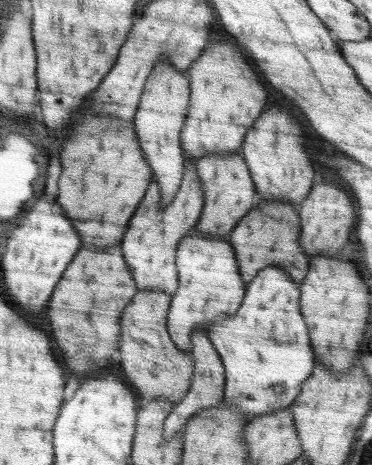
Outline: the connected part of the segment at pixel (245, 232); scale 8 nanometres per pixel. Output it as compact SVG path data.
M257 199L255 206L235 225L228 242L233 246L245 286L267 266L281 268L297 285L302 283L307 275L310 260L301 247L301 223L297 209L297 205L283 199Z

